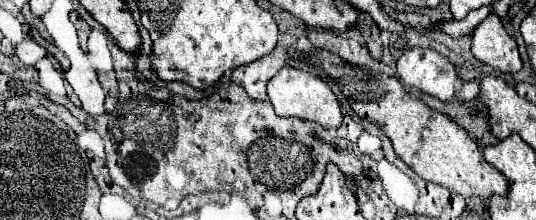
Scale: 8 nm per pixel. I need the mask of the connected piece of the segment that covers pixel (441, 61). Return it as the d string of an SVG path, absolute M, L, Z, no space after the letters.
M406 47L398 59L398 77L422 93L448 101L460 83L456 67L448 57L428 49Z

